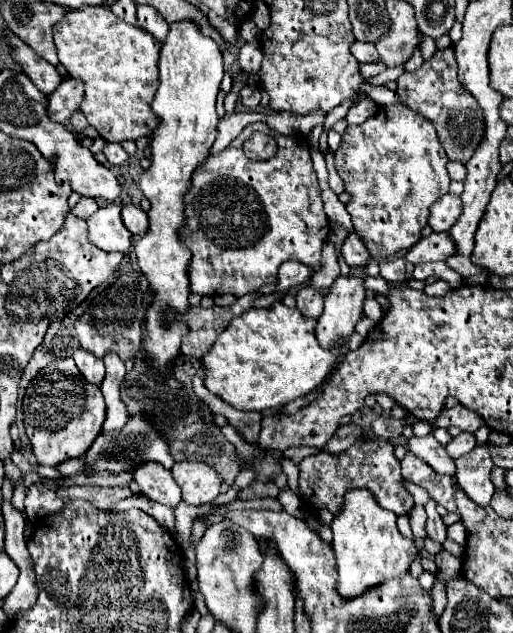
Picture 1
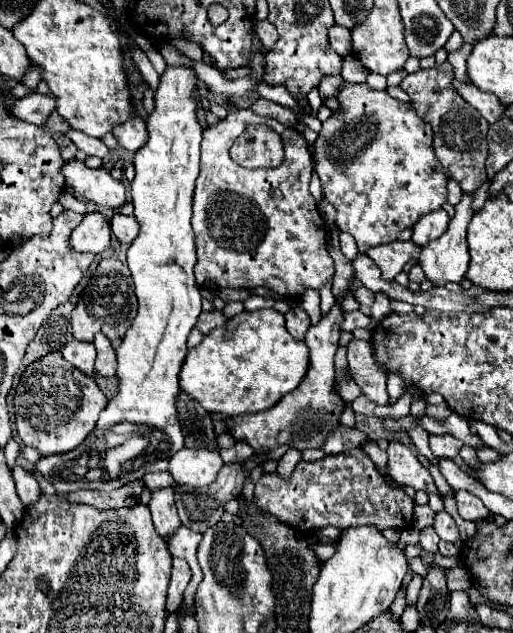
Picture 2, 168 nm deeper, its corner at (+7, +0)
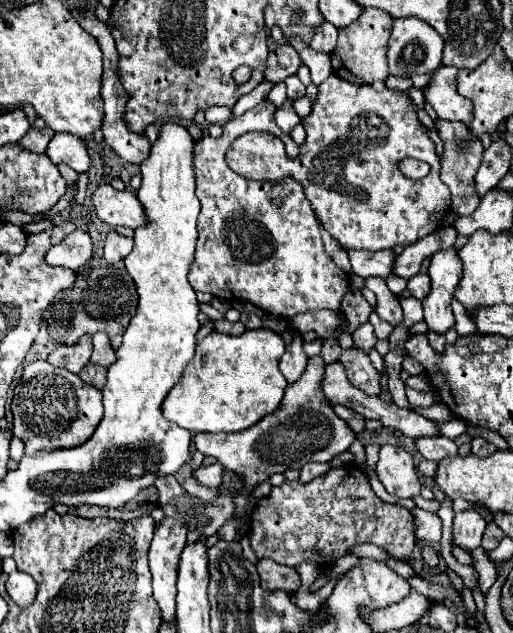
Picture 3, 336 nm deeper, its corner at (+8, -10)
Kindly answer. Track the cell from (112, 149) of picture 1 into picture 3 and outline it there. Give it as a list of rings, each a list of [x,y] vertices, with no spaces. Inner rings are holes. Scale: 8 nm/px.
[[[61,132],[55,134],[53,140],[49,142],[49,148],[45,152],[55,164],[67,164],[75,172],[87,172],[91,166],[91,158],[87,152],[87,144],[83,138]]]

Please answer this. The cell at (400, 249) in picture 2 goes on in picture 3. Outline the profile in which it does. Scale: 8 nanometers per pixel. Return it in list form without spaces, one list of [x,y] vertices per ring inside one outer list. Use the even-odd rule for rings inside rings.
[[[347,250],[351,258],[353,272],[361,278],[369,276],[381,276],[389,278],[393,274],[395,264],[395,252],[393,250],[381,250],[381,252],[369,252],[369,250]]]

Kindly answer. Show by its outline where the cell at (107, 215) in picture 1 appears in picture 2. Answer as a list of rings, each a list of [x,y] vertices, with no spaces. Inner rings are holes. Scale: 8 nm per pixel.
[[[100,212],[86,214],[80,226],[70,234],[70,248],[76,252],[100,254],[110,246],[112,234],[108,218]]]

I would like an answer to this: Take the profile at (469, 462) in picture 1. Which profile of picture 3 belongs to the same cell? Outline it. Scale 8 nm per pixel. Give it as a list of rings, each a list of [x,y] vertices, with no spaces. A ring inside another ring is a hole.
[[[463,510],[455,514],[453,538],[455,544],[467,552],[481,546],[481,536],[485,530],[485,518],[477,510]]]

